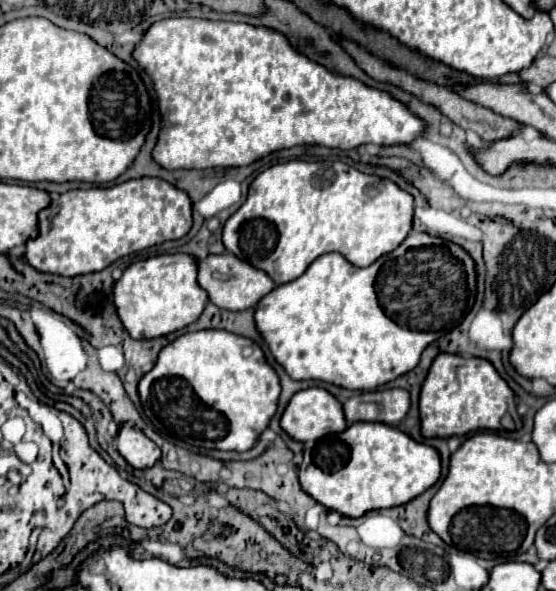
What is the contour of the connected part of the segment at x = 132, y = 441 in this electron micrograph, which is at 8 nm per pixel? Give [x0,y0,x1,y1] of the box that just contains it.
[117,427,161,469]

